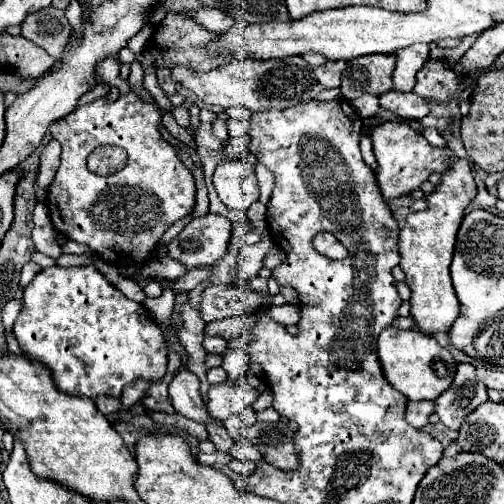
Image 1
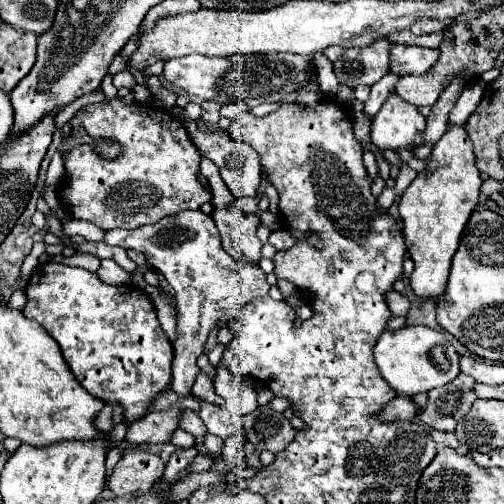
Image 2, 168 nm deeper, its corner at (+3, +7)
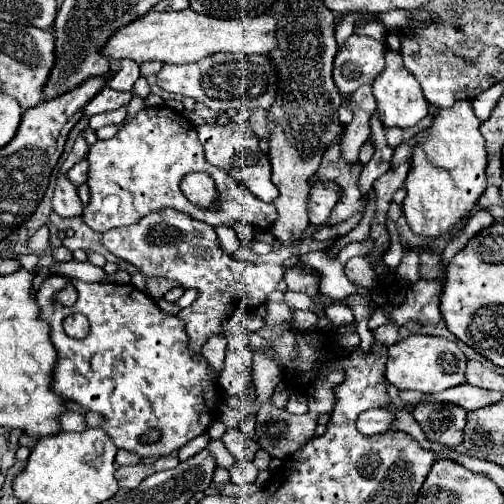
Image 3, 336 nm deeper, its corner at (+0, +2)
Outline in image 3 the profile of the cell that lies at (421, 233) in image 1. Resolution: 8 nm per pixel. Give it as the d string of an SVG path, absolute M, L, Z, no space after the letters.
M457 100L451 108L437 108L437 112L431 118L431 124L421 130L423 140L411 152L411 168L405 180L407 198L403 202L407 224L415 234L423 238L433 238L433 240L447 240L449 232L455 230L455 226L463 220L463 216L471 214L479 196L485 192L487 152L485 152L485 138L479 132L479 124L481 122L473 112L471 100Z

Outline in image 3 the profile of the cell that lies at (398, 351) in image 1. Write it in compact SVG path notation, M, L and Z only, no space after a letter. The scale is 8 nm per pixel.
M415 334L415 336L407 336L405 340L389 346L385 378L397 390L417 390L423 394L433 394L433 392L443 392L447 388L463 384L465 366L467 366L467 358L455 342L447 338Z

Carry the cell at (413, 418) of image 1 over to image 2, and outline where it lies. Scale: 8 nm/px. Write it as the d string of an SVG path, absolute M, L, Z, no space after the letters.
M394 397L382 411L380 419L382 421L412 421L418 415L418 407L414 405L412 399L408 397Z

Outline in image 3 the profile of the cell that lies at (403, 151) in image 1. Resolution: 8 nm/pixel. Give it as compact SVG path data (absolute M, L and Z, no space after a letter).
M387 48L387 52L385 52L385 68L373 80L371 88L373 88L375 102L377 102L377 114L379 114L379 120L383 122L383 126L399 126L401 130L405 130L405 128L417 126L429 114L429 102L425 100L419 82L405 68L401 54L393 52L391 48Z

